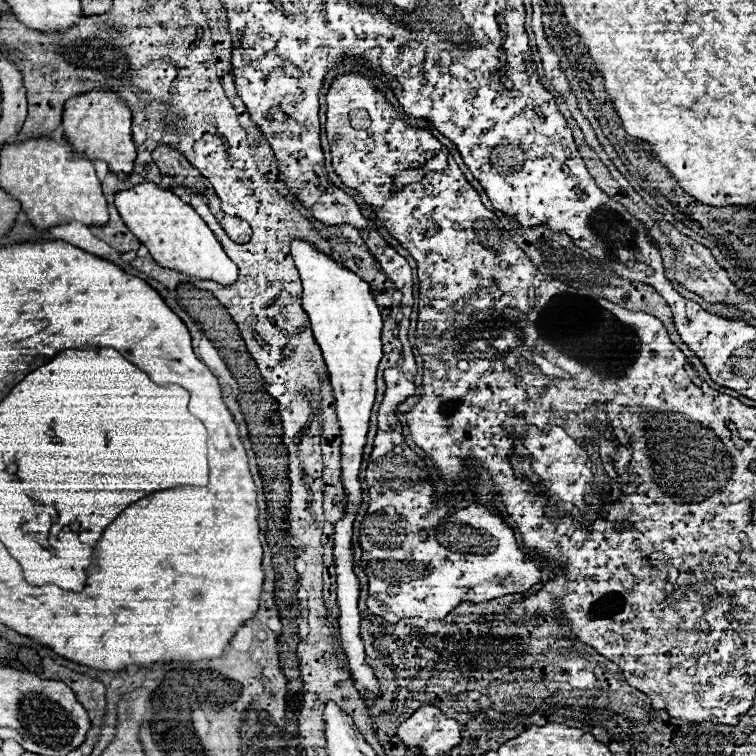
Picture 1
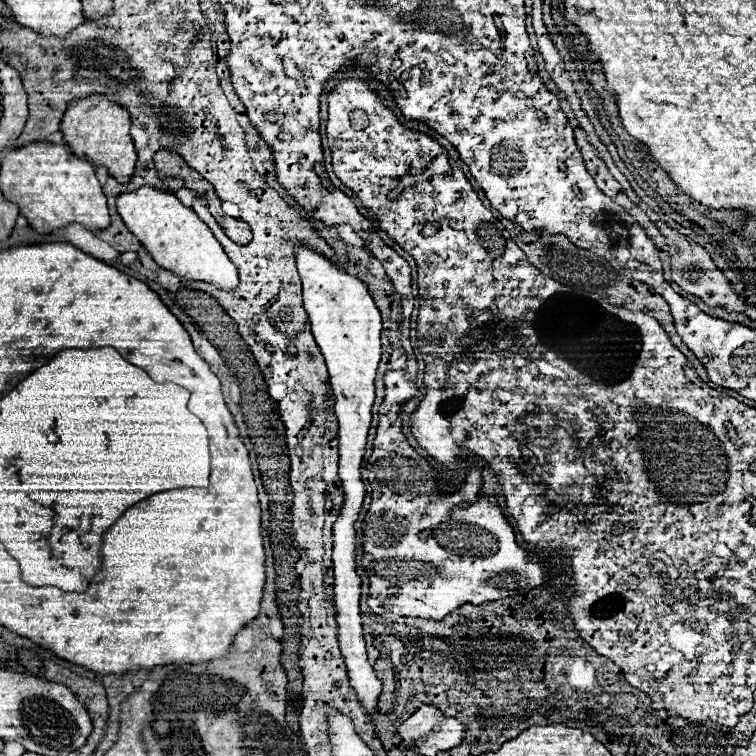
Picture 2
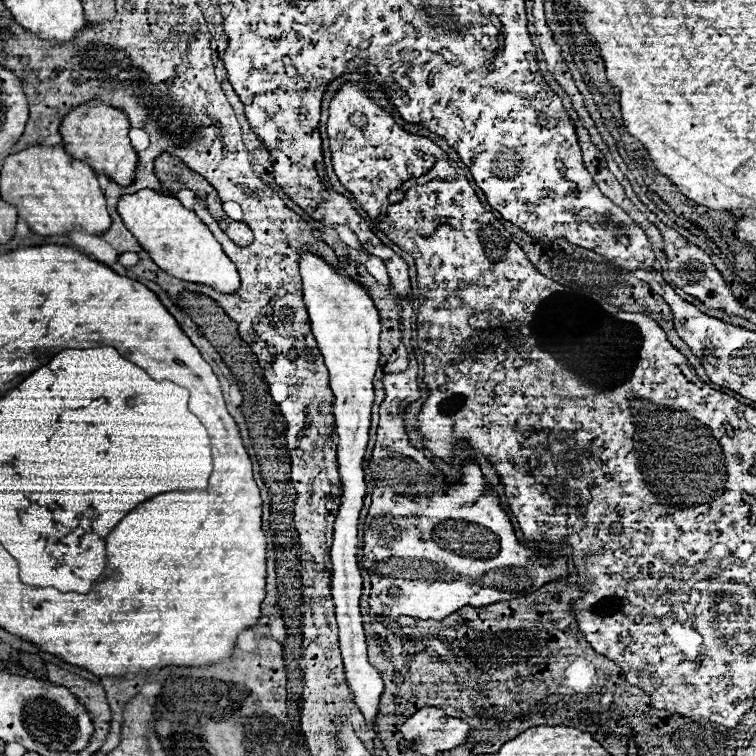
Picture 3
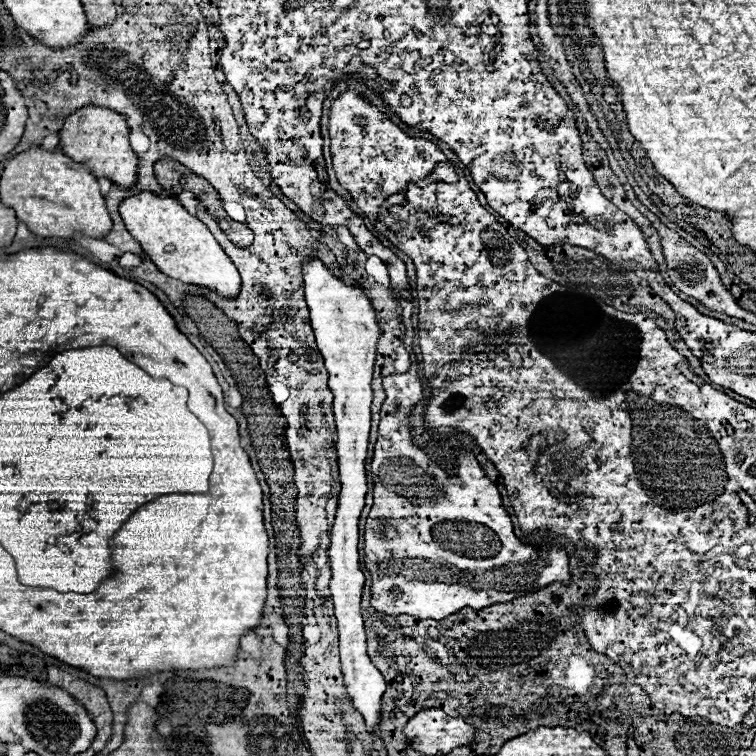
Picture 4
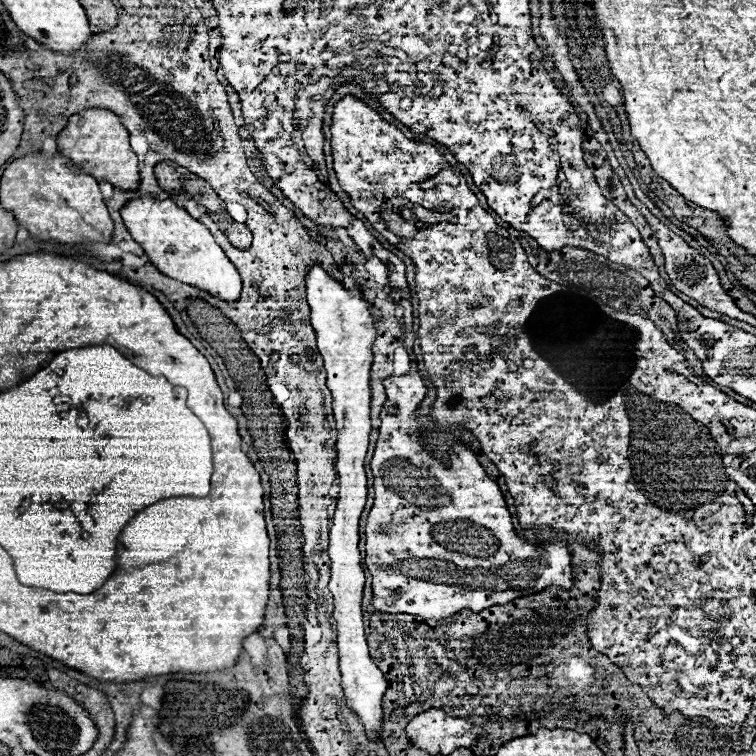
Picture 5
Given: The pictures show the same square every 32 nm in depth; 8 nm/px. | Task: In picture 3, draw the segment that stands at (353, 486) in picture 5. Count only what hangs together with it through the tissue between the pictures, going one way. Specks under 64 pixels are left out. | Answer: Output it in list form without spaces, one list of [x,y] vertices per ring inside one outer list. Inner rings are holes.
[[[312,252],[300,254],[300,276],[304,282],[304,304],[310,314],[312,334],[316,336],[318,348],[326,360],[330,372],[330,388],[334,394],[334,416],[336,416],[336,432],[338,432],[338,466],[342,480],[342,504],[334,522],[334,540],[332,540],[332,598],[336,606],[336,620],[340,628],[340,650],[344,660],[346,682],[354,694],[354,702],[364,714],[368,724],[374,724],[378,714],[380,694],[384,690],[384,682],[376,668],[368,662],[366,656],[366,638],[362,630],[362,614],[360,614],[360,594],[362,594],[362,576],[358,572],[356,562],[356,544],[358,544],[358,516],[366,496],[364,484],[364,452],[368,444],[370,430],[370,408],[374,400],[374,372],[378,368],[380,358],[380,316],[366,294],[366,288],[350,278],[338,274],[326,260]]]

